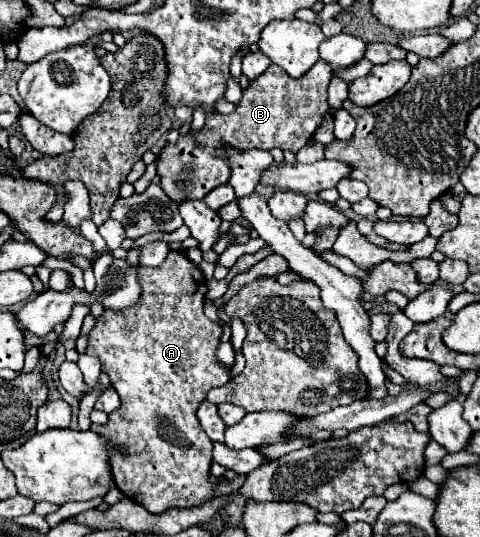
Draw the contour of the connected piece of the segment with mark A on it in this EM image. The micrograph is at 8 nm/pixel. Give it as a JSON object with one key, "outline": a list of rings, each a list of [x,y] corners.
{"outline":[[[171,252],[161,266],[143,266],[139,282],[143,286],[139,304],[119,312],[105,310],[89,332],[87,354],[101,360],[103,372],[109,374],[111,386],[121,396],[121,406],[109,414],[107,424],[91,424],[91,430],[127,448],[127,456],[115,454],[111,460],[117,488],[149,512],[163,512],[165,504],[203,504],[215,494],[217,482],[211,482],[213,442],[203,434],[195,412],[211,388],[231,380],[231,366],[221,364],[215,356],[223,328],[203,314],[205,276],[185,254]]]}

